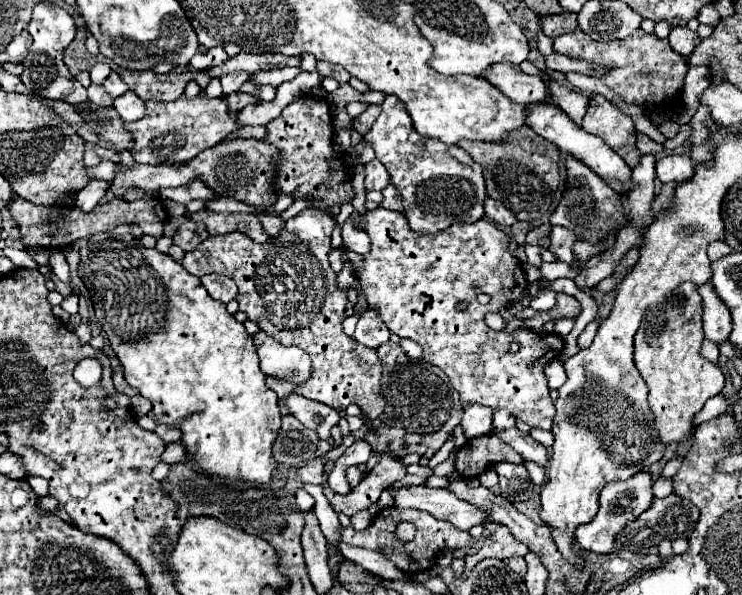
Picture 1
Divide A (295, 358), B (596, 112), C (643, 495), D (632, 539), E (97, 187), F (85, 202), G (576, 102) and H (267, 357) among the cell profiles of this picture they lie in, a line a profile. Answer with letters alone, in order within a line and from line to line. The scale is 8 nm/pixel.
A H
B
C
D
E F
G

